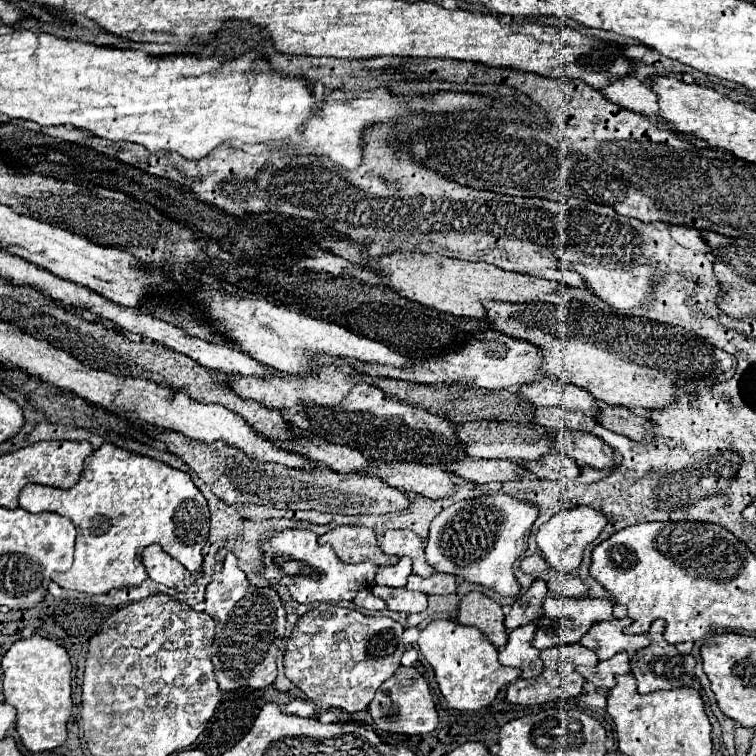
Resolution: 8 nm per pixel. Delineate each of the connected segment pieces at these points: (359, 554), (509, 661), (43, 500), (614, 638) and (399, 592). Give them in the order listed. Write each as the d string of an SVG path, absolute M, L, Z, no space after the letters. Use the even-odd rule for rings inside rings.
M341 525L325 535L319 537L319 545L329 543L337 557L345 563L361 563L365 559L373 561L375 565L395 565L399 559L389 557L379 549L377 537L367 527L353 527L353 525Z
M523 625L517 627L509 633L507 645L499 651L499 663L507 667L517 667L521 669L521 677L529 679L541 673L541 659L539 659L539 649L531 645L535 633L535 625Z
M103 443L85 463L81 479L71 489L55 489L47 485L29 483L21 489L19 507L29 513L53 511L69 517L77 527L77 545L75 545L75 561L73 567L65 573L53 575L55 583L65 589L83 591L89 595L101 595L111 589L141 585L147 579L145 567L141 565L141 553L147 545L157 543L167 553L183 563L189 571L199 571L203 563L201 549L207 543L209 535L209 507L203 493L193 485L191 477L183 471L177 471L161 461L151 457L135 455L125 449L119 449L111 443Z
M627 617L595 623L595 627L591 627L591 631L587 631L587 635L579 643L585 645L587 649L593 649L601 661L611 659L619 651L635 653L635 651L647 647L649 637L647 635L625 635L623 629L629 623L631 623L631 619L627 619Z
M373 587L373 595L381 597L391 611L405 611L405 613L421 613L427 609L427 595L409 591L409 589L393 589L393 587Z

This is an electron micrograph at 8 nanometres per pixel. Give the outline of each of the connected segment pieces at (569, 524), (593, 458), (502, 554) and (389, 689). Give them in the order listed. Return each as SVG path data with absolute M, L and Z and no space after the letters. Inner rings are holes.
M591 507L565 509L565 511L553 515L545 525L541 525L541 529L537 533L537 547L551 567L555 567L557 571L563 571L563 573L571 573L581 565L585 545L591 543L593 539L597 539L597 535L605 527L605 523L607 523L607 517L601 515L601 511L597 511L597 509L591 509Z
M569 429L557 431L557 447L567 457L575 459L579 467L589 465L593 469L609 469L609 471L617 467L611 447L591 433L569 431Z
M497 493L479 499L465 499L443 509L431 523L425 559L439 573L451 573L463 581L483 585L499 595L513 597L519 583L513 575L513 563L525 553L531 527L537 519L537 507Z
M399 667L393 677L389 677L375 693L369 713L373 717L373 723L377 729L389 731L389 733L405 733L405 735L425 735L433 731L439 723L435 701L429 691L427 681L417 673L415 667Z

